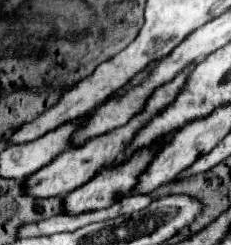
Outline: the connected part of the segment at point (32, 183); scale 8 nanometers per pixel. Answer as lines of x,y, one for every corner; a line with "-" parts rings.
190,65
186,71
182,71
180,75
176,75
176,79
172,83
166,83
166,87
158,87
154,91
154,95
150,97
150,101
146,103
144,111
140,115
136,115
128,125
116,129
116,131
110,131
106,135
100,135
98,139
90,139
90,143
86,143
84,147
78,147
78,149
68,149
64,153
60,153
54,161
50,161
46,167
42,167
40,171
36,171
34,175
26,177
22,181
22,187
24,187
24,193
28,195
34,195
38,199
46,199
46,197
62,197
74,189
78,189
80,185
88,183
98,169
110,165
114,159
118,159
118,155
122,155
122,151
126,151
126,143
130,143
130,139
136,135
136,131
146,125
154,115
158,115
158,111
162,111
162,107
168,107
168,103
178,95
180,87
184,87
186,83
186,77
192,73
192,67

